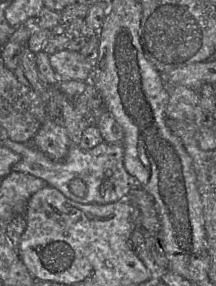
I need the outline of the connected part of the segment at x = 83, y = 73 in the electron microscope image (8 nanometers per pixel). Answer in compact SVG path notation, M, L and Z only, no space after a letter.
M67 49L49 55L50 65L61 81L90 81L94 67L83 60L79 51Z

